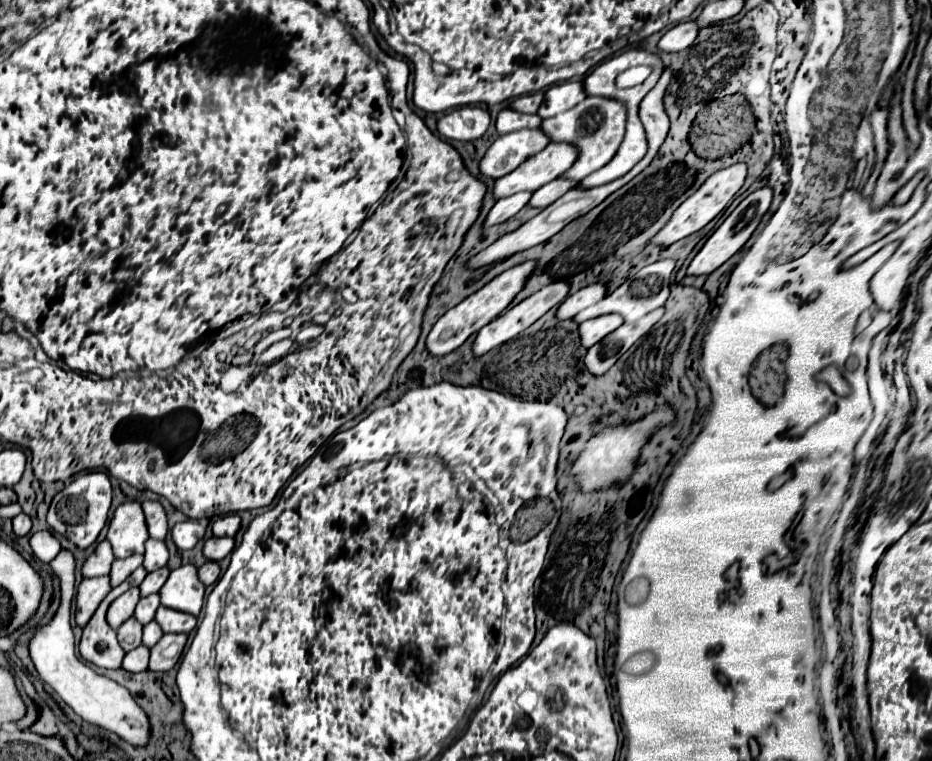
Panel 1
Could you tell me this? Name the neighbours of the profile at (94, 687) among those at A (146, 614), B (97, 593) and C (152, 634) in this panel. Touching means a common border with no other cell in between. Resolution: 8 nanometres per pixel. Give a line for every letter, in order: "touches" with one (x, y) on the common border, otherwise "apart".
A: apart
B: touches (73, 600)
C: apart

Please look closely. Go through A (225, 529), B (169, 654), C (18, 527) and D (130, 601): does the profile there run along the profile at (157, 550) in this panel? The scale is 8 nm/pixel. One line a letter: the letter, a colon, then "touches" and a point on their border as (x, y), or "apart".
A: apart
B: apart
C: apart
D: apart

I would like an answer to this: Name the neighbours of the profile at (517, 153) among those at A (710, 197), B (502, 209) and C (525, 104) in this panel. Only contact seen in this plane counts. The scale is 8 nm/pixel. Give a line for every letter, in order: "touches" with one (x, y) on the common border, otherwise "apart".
A: apart
B: apart
C: apart

